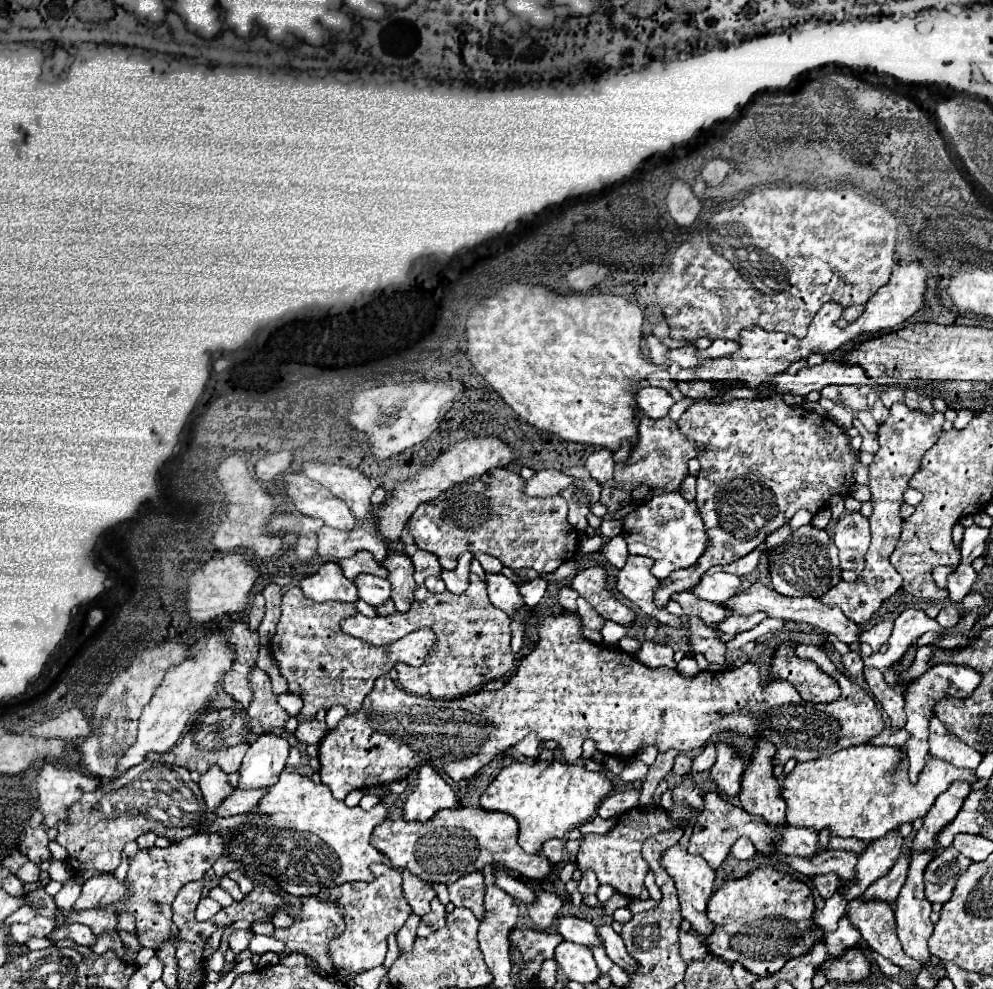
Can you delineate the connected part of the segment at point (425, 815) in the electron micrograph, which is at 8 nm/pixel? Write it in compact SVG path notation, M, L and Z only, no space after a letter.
M422 766L418 770L416 790L406 798L404 804L404 820L430 820L438 810L458 808L460 802L452 790L452 786L432 768Z

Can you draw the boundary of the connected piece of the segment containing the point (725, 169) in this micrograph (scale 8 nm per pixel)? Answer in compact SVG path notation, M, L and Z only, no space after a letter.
M714 158L702 168L702 178L708 186L718 186L728 172L730 172L730 164L722 158Z

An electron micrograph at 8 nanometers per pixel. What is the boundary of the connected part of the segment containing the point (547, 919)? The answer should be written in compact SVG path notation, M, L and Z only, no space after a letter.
M540 890L538 902L528 906L528 914L540 930L548 930L552 926L552 922L558 918L560 908L562 908L562 900L556 894Z

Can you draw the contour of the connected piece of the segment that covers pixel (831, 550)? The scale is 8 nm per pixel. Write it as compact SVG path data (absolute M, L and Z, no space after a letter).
M788 526L778 528L768 536L766 540L768 558L770 558L770 576L772 586L776 592L784 596L804 596L810 594L814 598L820 598L820 588L830 588L840 582L840 566L838 566L838 548L826 534L826 530L818 530L812 526L802 526L796 532L792 532Z

